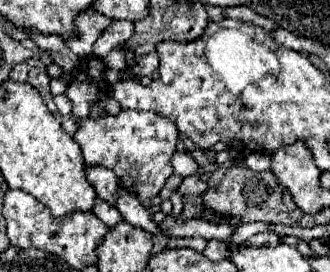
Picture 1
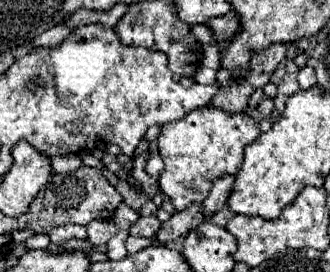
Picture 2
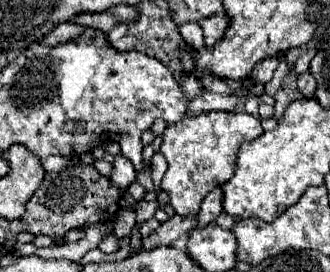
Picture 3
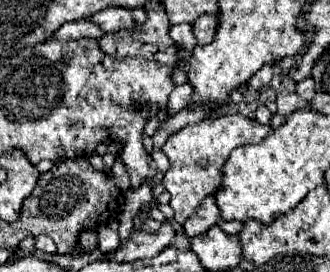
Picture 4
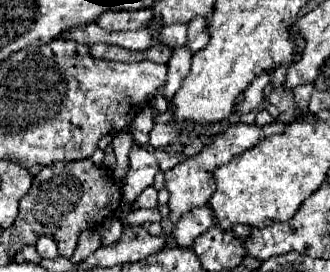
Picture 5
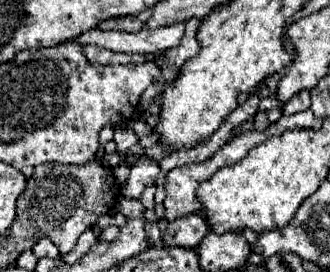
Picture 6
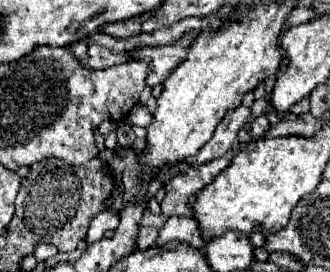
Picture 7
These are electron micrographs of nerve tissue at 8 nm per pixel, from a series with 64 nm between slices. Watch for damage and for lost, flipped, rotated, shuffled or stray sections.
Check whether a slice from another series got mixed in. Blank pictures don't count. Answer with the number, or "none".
none

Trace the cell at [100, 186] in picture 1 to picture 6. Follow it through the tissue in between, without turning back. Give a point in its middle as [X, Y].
[188, 231]

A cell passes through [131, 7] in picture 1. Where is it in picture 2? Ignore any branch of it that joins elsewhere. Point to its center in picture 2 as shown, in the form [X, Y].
[196, 1]

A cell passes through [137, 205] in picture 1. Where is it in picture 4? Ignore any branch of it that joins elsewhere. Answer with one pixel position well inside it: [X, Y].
[141, 245]

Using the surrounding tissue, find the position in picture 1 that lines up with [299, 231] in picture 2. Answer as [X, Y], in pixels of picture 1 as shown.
[30, 231]

